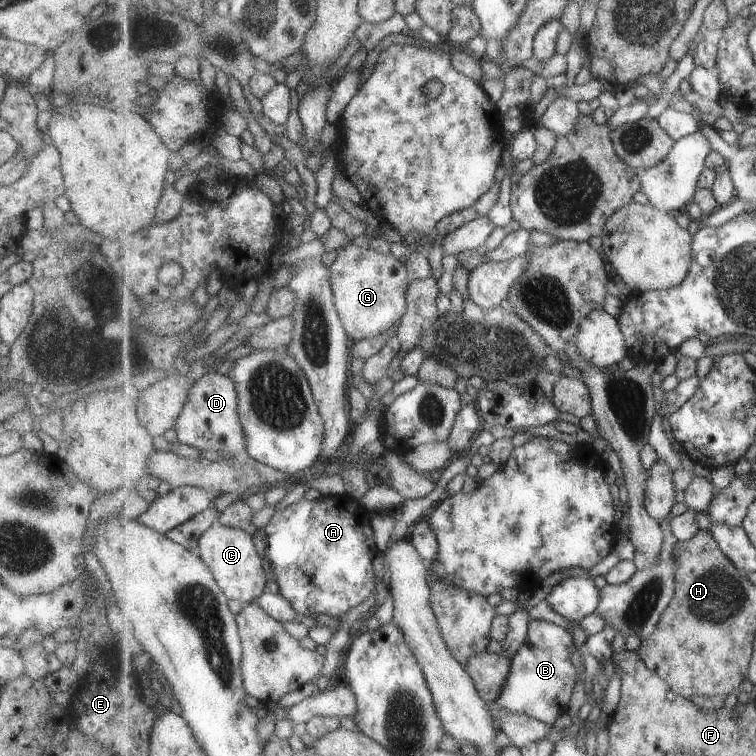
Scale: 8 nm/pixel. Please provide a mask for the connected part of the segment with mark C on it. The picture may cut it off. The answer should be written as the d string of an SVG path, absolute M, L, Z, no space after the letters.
M215 524L201 536L197 551L204 558L205 564L211 567L219 586L231 600L238 600L244 606L265 593L268 574L265 574L263 558L257 552L253 535L245 530Z

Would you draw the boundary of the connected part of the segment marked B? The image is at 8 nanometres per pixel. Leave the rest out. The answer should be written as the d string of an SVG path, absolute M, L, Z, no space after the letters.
M532 620L526 641L512 658L505 688L494 703L505 710L527 714L552 725L561 715L561 708L567 710L575 690L577 672L571 663L573 650L576 647L570 630L545 620Z

